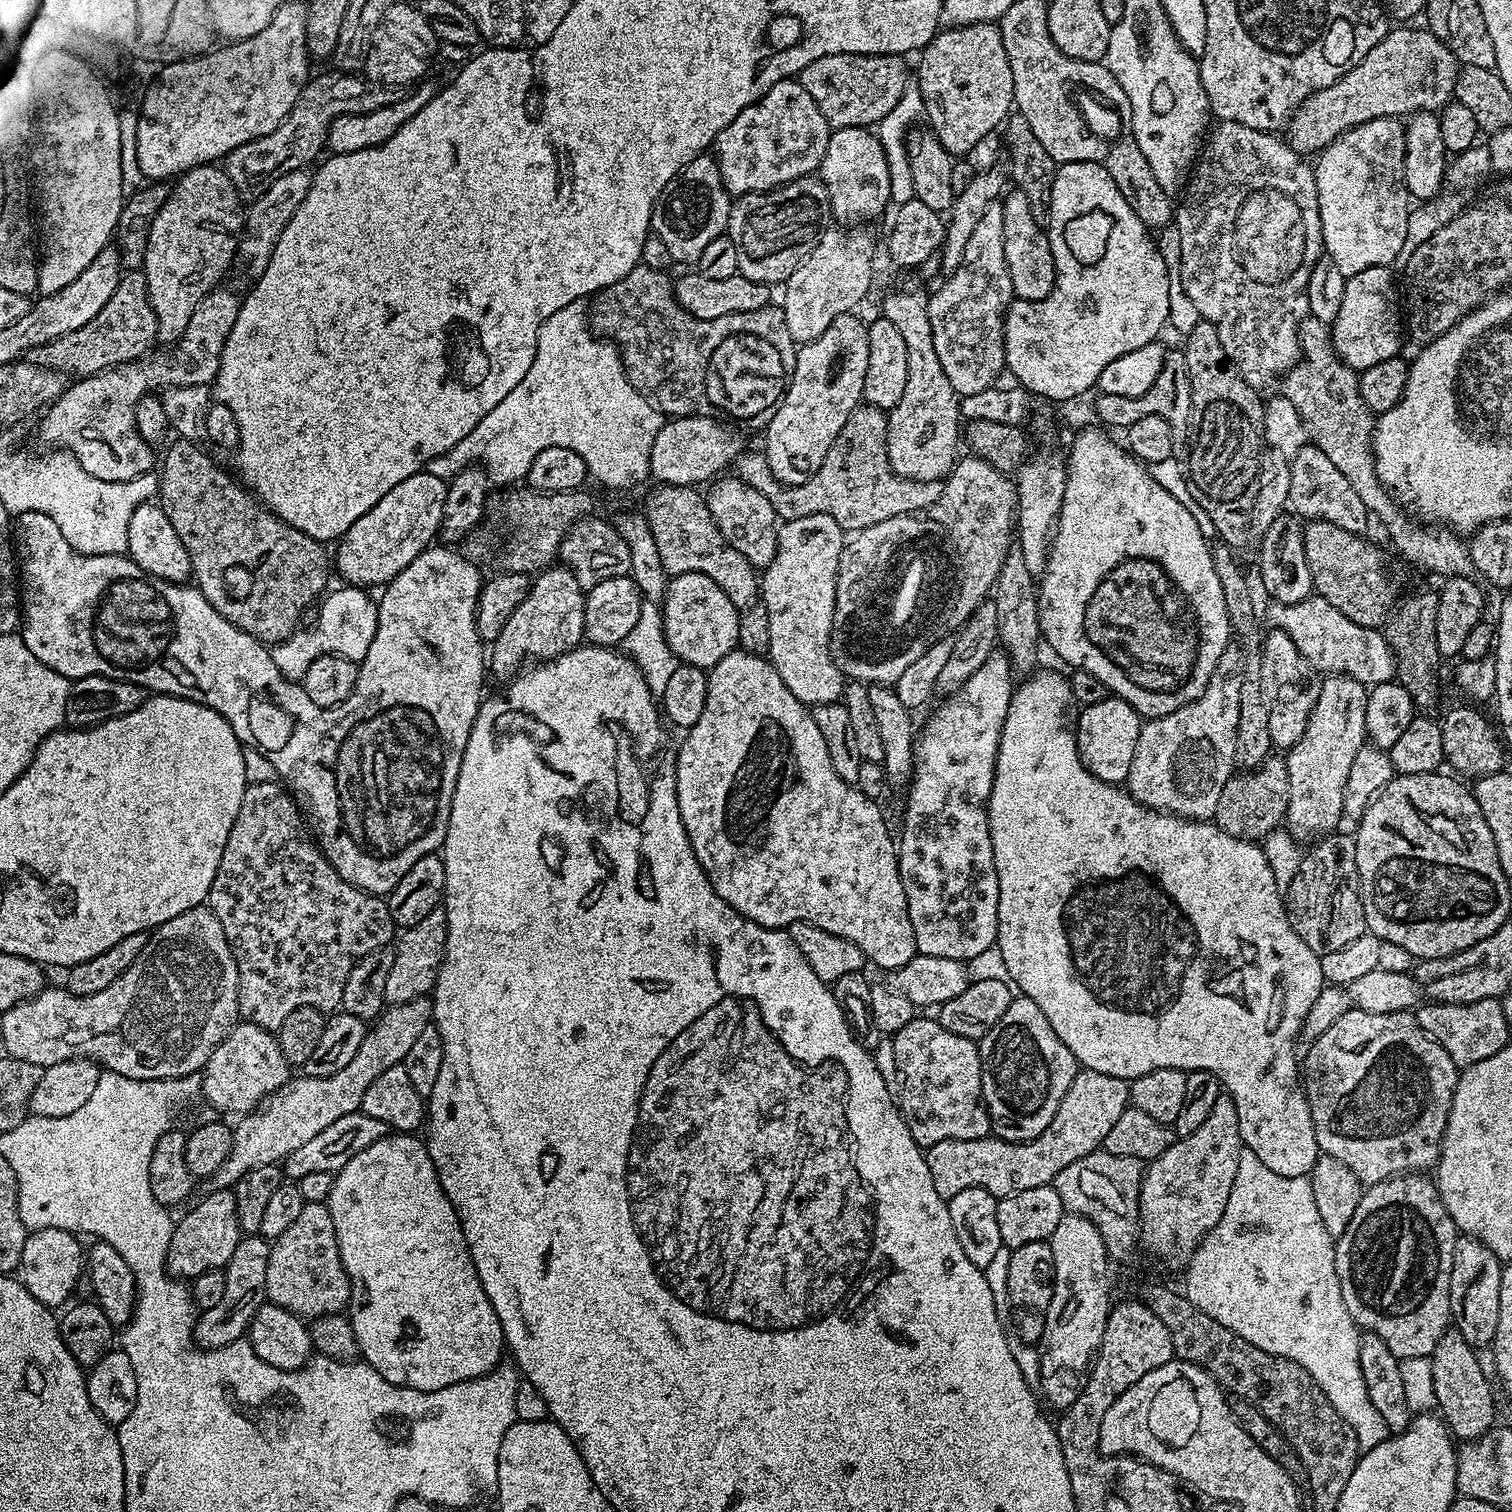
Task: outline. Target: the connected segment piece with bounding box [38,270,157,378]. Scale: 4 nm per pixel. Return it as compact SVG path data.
M132 270L121 275L113 297L106 306L102 306L94 322L86 322L82 330L74 330L74 334L66 334L53 344L45 344L39 349L38 356L41 356L39 359L45 365L65 377L83 378L107 372L108 369L118 368L122 364L143 361L153 351L152 344L156 343L156 319L150 306L146 278L143 271Z

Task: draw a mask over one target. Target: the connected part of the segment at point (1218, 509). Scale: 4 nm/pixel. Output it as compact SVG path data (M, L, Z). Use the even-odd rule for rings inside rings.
M1201 320L1199 324L1194 326L1187 335L1183 337L1182 351L1186 358L1186 370L1190 374L1190 390L1192 391L1192 422L1188 433L1188 455L1186 461L1188 463L1188 481L1190 483L1189 492L1193 495L1194 501L1198 502L1202 509L1206 510L1210 516L1210 520L1216 527L1216 536L1229 548L1236 550L1244 540L1244 535L1249 535L1250 525L1252 523L1252 507L1258 498L1258 490L1260 489L1260 469L1262 467L1262 455L1260 456L1260 448L1265 447L1264 442L1264 406L1265 401L1260 400L1261 393L1257 389L1252 388L1242 378L1242 374L1232 365L1226 350L1222 350L1222 342L1218 342L1218 330L1208 320Z

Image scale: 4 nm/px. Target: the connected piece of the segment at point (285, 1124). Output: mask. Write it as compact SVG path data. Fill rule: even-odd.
M428 996L414 998L414 1002L385 1007L365 1031L362 1046L358 1046L358 1054L354 1054L354 1058L350 1058L350 1063L342 1066L338 1074L300 1074L297 1080L296 1077L289 1079L280 1091L272 1093L253 1112L237 1119L240 1121L234 1124L230 1158L226 1158L226 1162L222 1162L222 1166L218 1166L218 1170L210 1178L211 1187L228 1190L258 1166L279 1165L290 1154L294 1154L298 1146L310 1142L314 1134L326 1130L330 1122L338 1122L338 1118L346 1118L346 1114L359 1112L362 1097L366 1095L374 1078L379 1078L385 1070L390 1070L390 1066L403 1064L418 1034L422 1034L422 1030L426 1030L426 1026L431 1023L432 1001Z

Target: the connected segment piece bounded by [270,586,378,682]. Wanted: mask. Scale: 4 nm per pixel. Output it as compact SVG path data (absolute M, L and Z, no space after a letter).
M340 586L337 592L331 592L319 601L320 613L316 616L316 624L309 628L301 627L288 640L271 645L274 666L282 670L287 680L303 681L310 662L317 660L321 654L359 662L363 660L366 650L370 650L370 642L374 642L374 630L378 630L377 601L373 597L371 600L368 597L371 595L365 589L355 586Z

